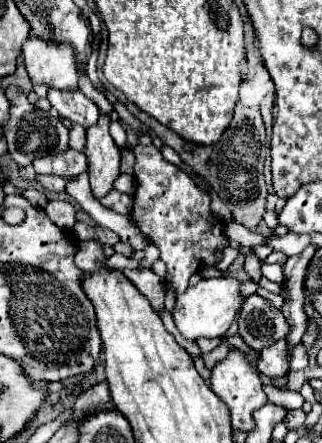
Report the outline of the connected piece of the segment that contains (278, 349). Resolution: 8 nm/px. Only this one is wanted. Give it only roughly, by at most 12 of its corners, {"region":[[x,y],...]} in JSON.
{"region":[[284,339],[260,351],[258,369],[268,377],[290,371]]}

